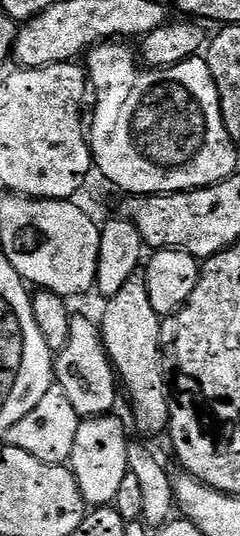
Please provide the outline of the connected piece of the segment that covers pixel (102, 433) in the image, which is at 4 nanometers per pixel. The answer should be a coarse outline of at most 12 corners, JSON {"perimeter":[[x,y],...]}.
{"perimeter":[[116,414],[83,419],[68,461],[85,505],[111,505],[130,473]]}

